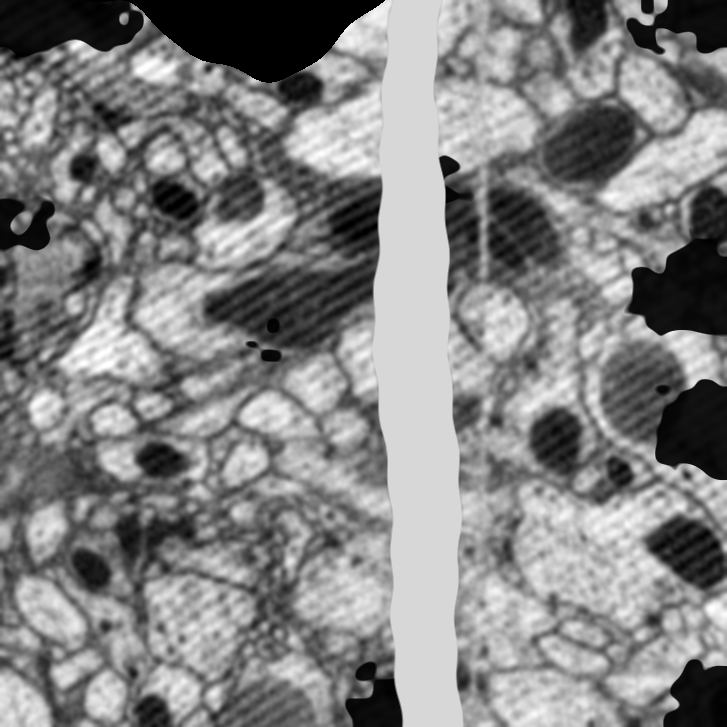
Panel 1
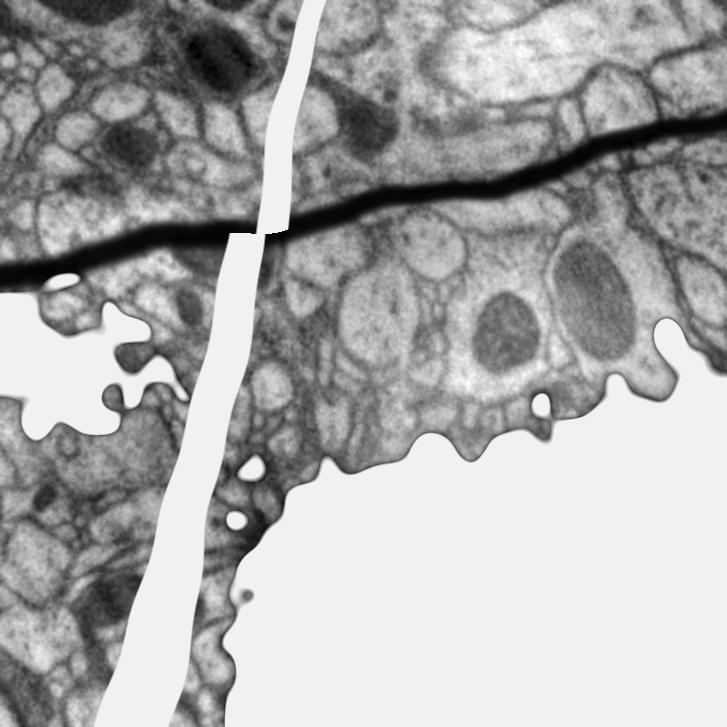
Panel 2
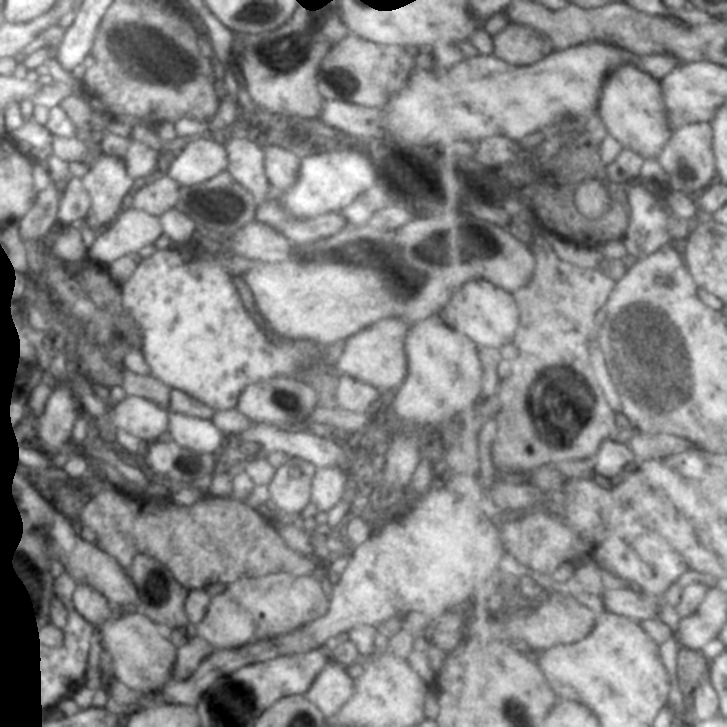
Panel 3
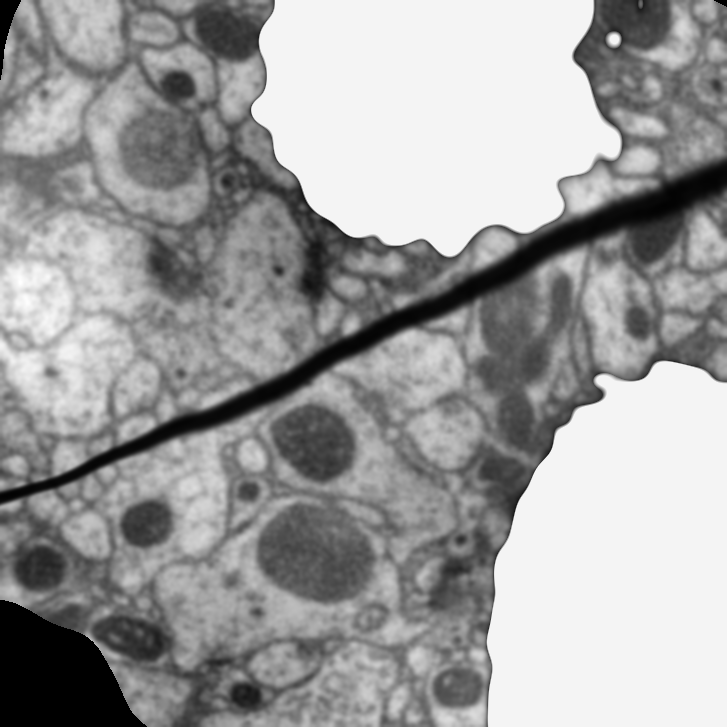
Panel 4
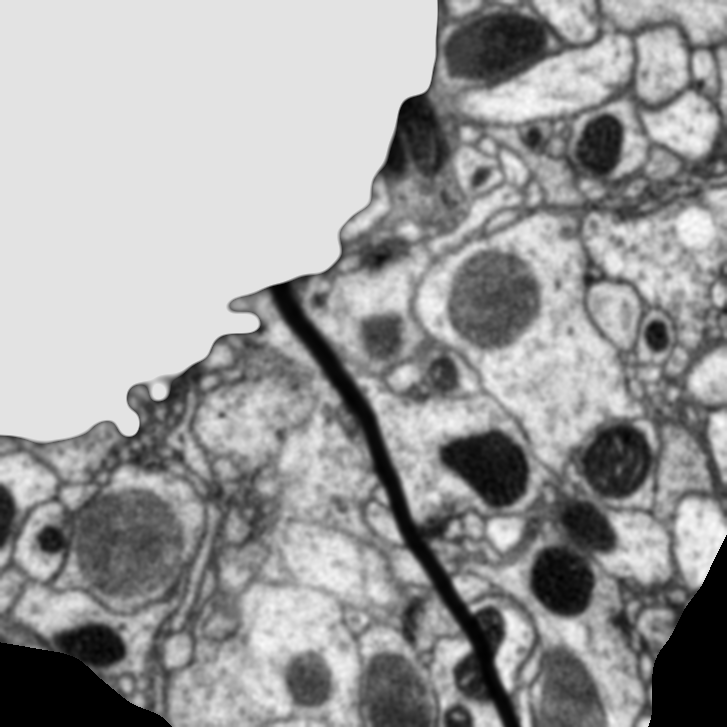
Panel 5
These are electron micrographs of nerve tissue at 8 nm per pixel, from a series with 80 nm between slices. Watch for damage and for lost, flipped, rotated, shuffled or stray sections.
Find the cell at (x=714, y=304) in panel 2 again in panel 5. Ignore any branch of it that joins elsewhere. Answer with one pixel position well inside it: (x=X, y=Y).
(x=615, y=306)

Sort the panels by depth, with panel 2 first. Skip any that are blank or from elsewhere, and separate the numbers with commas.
2, 3, 4, 1, 5

